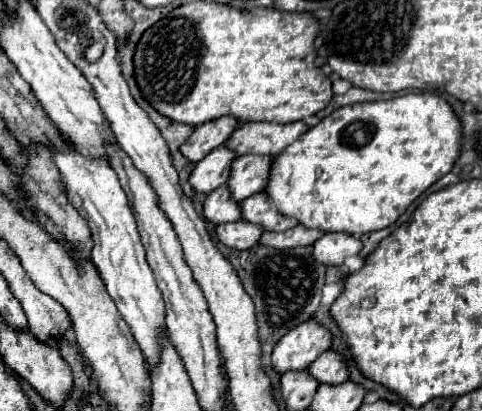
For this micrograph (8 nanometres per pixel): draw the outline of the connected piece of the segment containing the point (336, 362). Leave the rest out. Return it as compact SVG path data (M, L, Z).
M332 350L320 354L308 366L308 374L312 374L312 378L316 378L318 384L330 384L330 386L342 384L348 378L344 360L338 354L334 354Z

